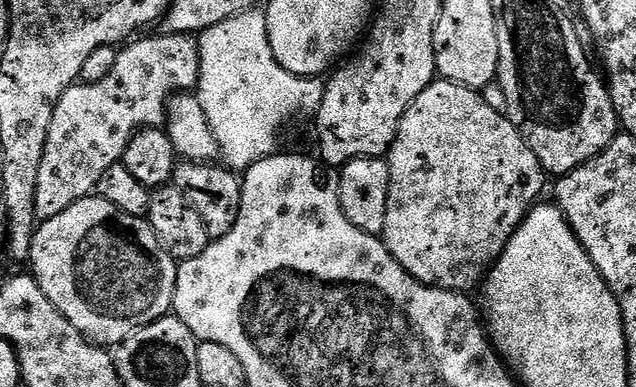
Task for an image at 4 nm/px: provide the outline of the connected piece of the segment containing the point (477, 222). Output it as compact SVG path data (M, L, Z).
M440 78L434 79L427 86L427 90L423 90L423 94L419 94L419 98L411 102L405 117L401 119L397 137L389 148L387 159L391 182L387 198L387 222L383 233L385 248L399 262L399 266L403 266L403 270L407 270L407 274L411 274L419 282L429 284L432 288L450 288L453 292L468 293L469 288L476 284L478 287L484 281L493 261L501 255L513 232L524 222L529 209L542 199L541 191L545 188L545 180L547 181L547 173L541 167L539 158L535 158L531 146L527 146L523 134L511 123L506 113L491 110L480 91Z

